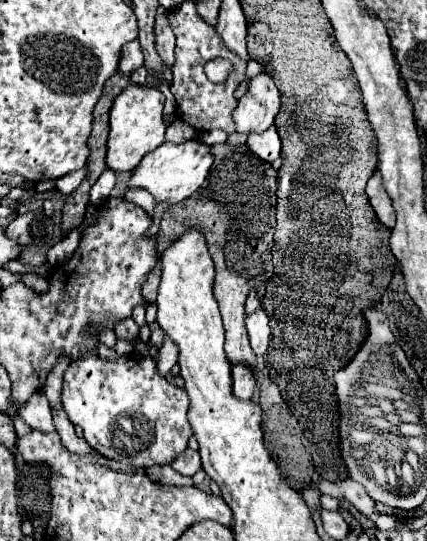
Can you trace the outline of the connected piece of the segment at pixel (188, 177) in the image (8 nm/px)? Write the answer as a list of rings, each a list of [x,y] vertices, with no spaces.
[[[195,138],[185,140],[181,144],[163,142],[157,150],[153,150],[153,154],[147,154],[141,160],[141,166],[137,166],[127,186],[147,188],[155,196],[155,202],[169,200],[171,204],[177,204],[185,200],[187,196],[191,196],[205,182],[211,166],[213,166],[213,154],[211,154],[211,146],[207,146],[205,142]]]

